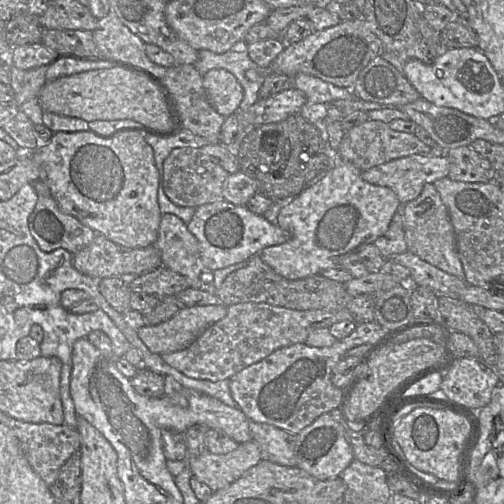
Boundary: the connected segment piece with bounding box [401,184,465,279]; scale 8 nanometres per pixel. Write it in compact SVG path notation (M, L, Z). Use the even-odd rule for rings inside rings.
M426 184L418 198L402 205L401 212L407 250L440 270L465 279L453 225L435 186Z

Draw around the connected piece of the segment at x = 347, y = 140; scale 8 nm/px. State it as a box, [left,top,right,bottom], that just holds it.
[338,119,431,172]

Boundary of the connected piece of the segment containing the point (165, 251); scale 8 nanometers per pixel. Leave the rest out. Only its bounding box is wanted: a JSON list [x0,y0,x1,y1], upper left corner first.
[153,215,211,288]

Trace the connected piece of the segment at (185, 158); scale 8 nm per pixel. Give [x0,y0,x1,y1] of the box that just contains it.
[163,144,239,208]

